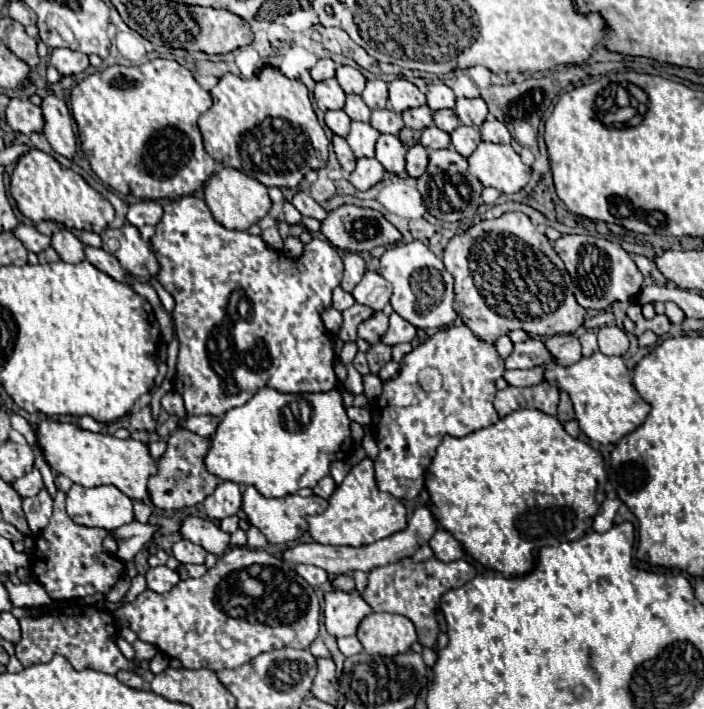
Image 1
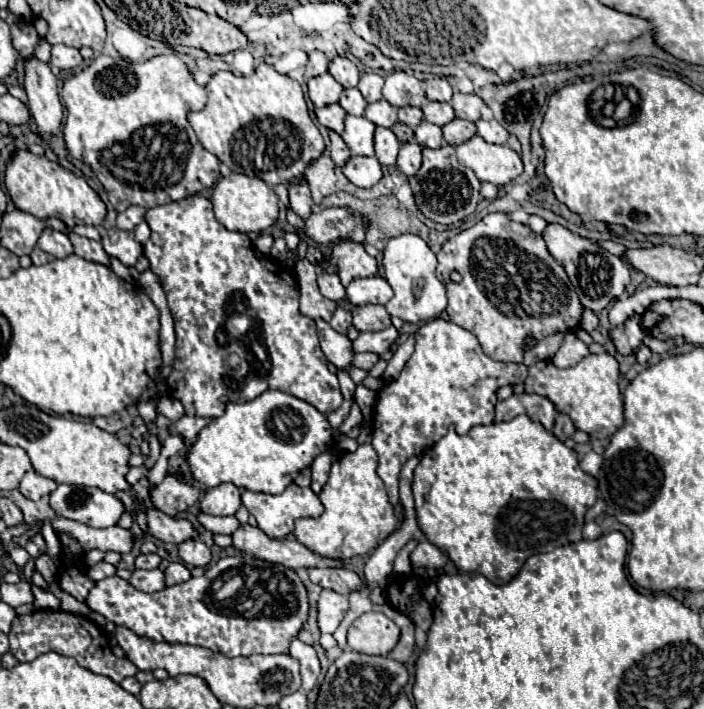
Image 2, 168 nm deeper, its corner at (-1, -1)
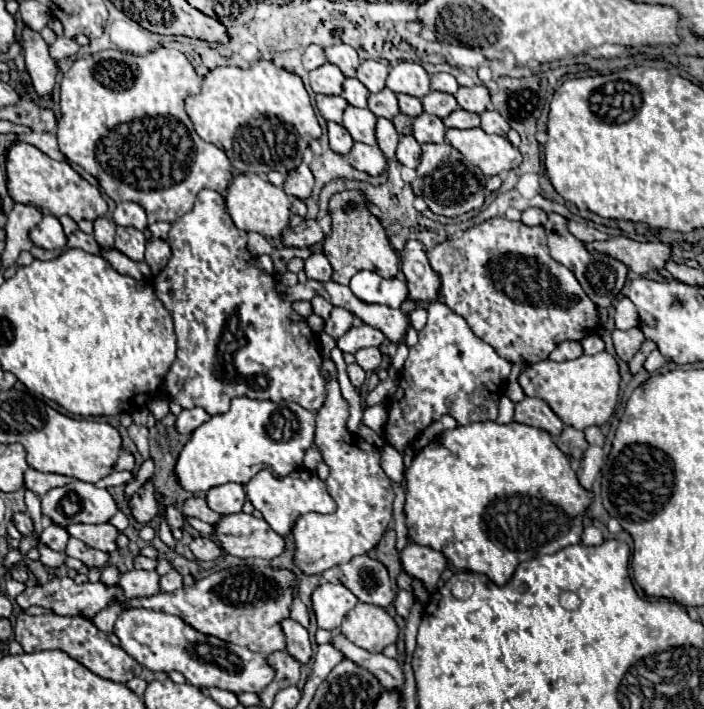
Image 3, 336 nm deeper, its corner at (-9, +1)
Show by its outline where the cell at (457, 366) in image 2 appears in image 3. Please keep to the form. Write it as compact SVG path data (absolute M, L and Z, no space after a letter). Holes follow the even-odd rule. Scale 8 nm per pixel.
M434 301L428 307L428 323L426 327L418 333L418 343L410 347L410 355L404 363L398 391L390 397L390 407L388 407L388 423L384 427L386 443L392 445L398 453L404 455L404 449L432 423L436 423L440 417L450 415L458 419L460 425L474 423L474 421L496 421L498 417L498 399L504 393L504 385L508 381L512 365L502 359L490 345L486 345L480 337L474 337L474 331L466 321L450 311L444 303Z

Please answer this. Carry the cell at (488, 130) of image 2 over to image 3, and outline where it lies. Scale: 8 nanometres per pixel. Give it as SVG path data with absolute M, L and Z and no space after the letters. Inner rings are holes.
M484 111L484 113L480 115L480 119L482 119L482 129L484 129L486 133L496 133L496 135L506 137L508 131L510 131L508 121L506 121L498 111Z

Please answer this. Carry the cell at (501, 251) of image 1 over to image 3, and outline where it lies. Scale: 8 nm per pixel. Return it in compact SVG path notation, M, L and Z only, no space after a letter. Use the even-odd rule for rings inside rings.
M492 217L464 231L462 237L436 245L428 251L428 259L442 279L440 297L444 303L464 317L470 329L510 363L544 361L562 341L580 341L598 327L596 305L582 291L574 273L550 257L544 227L528 227L522 221Z

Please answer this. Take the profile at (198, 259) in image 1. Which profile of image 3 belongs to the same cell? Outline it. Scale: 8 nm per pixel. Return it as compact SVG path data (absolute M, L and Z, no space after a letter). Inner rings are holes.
M200 191L198 197L196 197L196 203L194 203L194 209L188 211L186 215L178 217L170 231L168 231L168 237L166 237L166 243L170 245L172 249L172 257L168 261L168 265L160 271L160 275L156 275L154 279L154 291L156 291L156 297L164 303L164 307L170 311L172 319L174 319L174 329L176 329L176 335L178 335L178 351L176 351L176 361L174 365L170 367L168 375L166 375L166 393L170 397L170 401L182 405L184 409L194 409L194 407L202 407L206 413L210 415L220 415L220 413L226 413L230 409L230 401L234 397L250 397L250 399L272 399L272 401L294 401L298 405L302 405L304 409L310 409L310 411L318 411L324 401L326 401L326 379L322 375L322 355L318 351L318 343L316 343L316 333L310 329L308 321L298 315L292 307L290 301L286 301L278 291L276 291L276 283L274 283L274 277L264 273L260 267L258 267L258 261L256 257L248 251L248 233L238 229L232 221L232 217L228 215L226 211L226 203L224 203L224 197L216 191Z

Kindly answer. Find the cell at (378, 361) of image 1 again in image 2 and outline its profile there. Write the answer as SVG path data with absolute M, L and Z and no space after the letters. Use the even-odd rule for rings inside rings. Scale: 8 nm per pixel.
M356 353L354 359L352 359L352 365L354 365L354 367L360 367L360 369L364 369L364 371L370 371L372 365L374 365L378 359L380 359L380 357L378 357L376 353Z

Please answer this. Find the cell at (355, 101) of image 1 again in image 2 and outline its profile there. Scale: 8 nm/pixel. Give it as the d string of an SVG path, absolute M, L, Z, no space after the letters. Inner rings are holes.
M350 87L350 89L344 89L342 95L340 95L340 101L338 101L346 113L350 115L364 115L364 109L366 109L366 99L362 97L362 93L356 89L356 87Z

